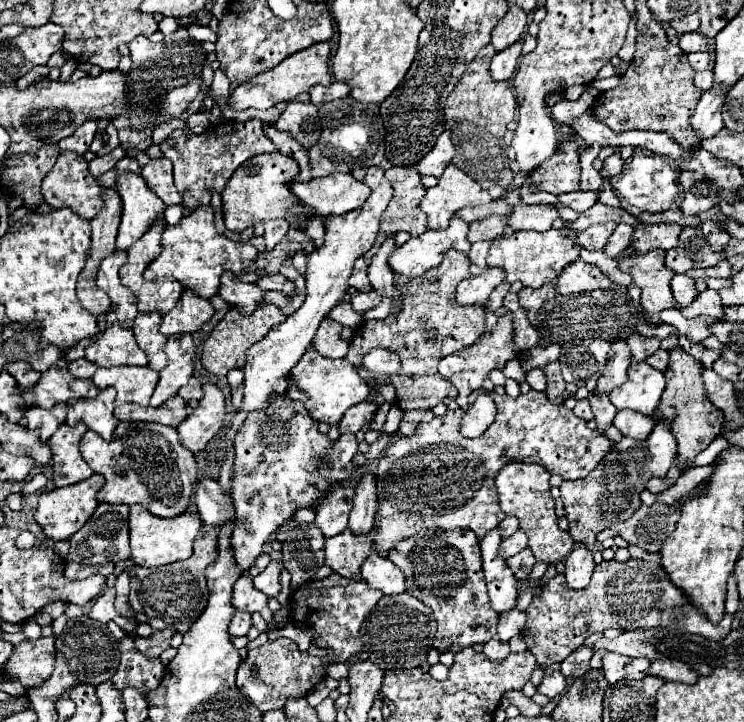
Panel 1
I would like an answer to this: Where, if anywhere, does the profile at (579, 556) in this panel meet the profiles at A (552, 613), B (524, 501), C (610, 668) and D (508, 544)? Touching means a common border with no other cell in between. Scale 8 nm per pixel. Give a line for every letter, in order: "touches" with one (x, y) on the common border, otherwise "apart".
A: touches (580, 588)
B: touches (569, 553)
C: apart
D: apart

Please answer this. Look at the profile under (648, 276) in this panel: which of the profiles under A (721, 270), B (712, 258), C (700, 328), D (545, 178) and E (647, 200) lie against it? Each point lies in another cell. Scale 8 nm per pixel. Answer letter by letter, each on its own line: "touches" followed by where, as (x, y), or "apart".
A: apart
B: touches (666, 265)
C: touches (664, 310)
D: apart
E: apart

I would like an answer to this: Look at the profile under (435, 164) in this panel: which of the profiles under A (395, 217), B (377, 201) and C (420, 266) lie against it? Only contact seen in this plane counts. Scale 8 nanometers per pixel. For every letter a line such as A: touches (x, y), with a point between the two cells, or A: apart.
A: touches (417, 172)
B: apart
C: apart

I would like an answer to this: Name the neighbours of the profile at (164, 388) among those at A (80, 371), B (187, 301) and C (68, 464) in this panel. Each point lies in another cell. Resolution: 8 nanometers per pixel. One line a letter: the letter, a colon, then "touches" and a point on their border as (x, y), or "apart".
A: apart
B: touches (179, 334)
C: apart

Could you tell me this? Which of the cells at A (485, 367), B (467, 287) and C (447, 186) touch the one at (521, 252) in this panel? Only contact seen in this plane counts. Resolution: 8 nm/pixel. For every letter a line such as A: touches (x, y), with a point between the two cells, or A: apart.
A: apart
B: touches (499, 267)
C: apart

